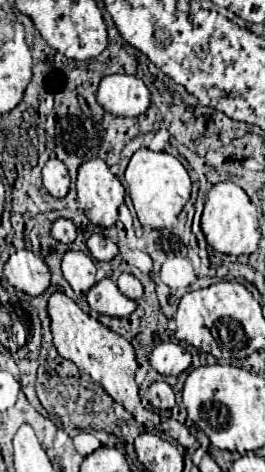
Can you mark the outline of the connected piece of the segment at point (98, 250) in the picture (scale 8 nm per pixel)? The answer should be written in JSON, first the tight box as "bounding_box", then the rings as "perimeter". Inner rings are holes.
{"bounding_box":[87,233,119,261],"perimeter":[[[95,233],[95,235],[91,235],[87,239],[87,249],[97,261],[111,261],[119,251],[117,245],[109,237],[105,237],[101,233]]]}

